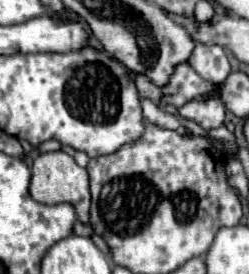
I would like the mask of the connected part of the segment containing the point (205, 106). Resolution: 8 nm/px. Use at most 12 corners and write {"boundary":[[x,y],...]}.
{"boundary":[[219,94],[181,106],[179,114],[205,130],[225,120]]}

